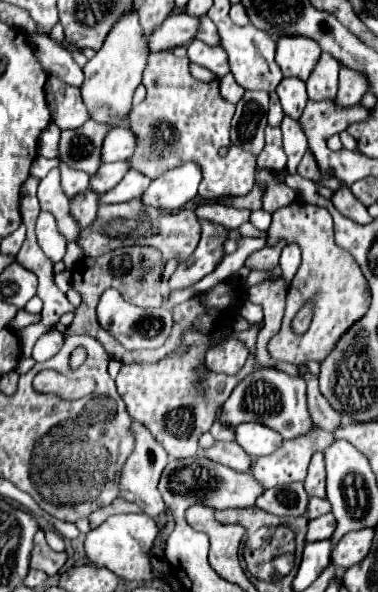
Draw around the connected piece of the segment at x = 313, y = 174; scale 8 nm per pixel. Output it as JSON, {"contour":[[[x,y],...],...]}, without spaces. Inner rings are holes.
{"contour":[[[307,152],[307,154],[303,156],[297,172],[299,172],[299,176],[309,178],[309,180],[313,180],[313,182],[317,182],[317,184],[319,184],[319,180],[321,180],[321,172],[319,172],[317,162],[313,160],[313,154],[311,154],[311,152]]]}

